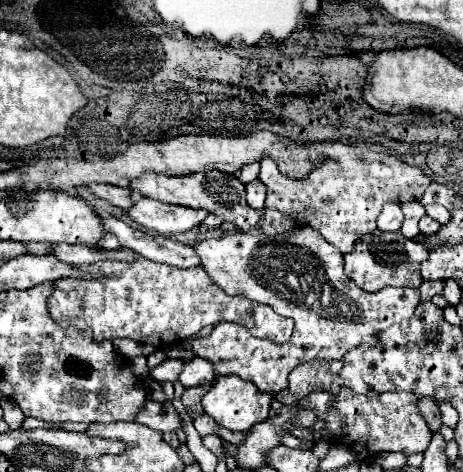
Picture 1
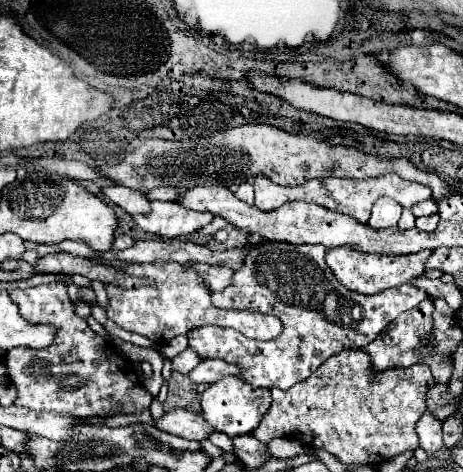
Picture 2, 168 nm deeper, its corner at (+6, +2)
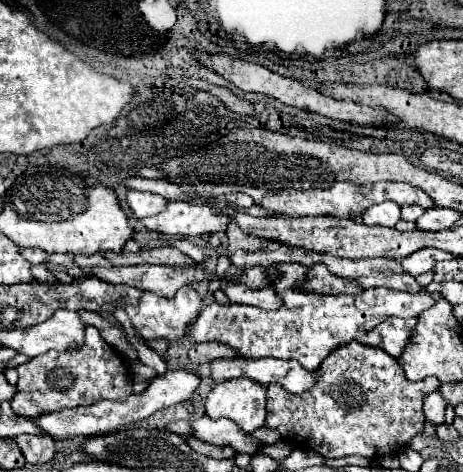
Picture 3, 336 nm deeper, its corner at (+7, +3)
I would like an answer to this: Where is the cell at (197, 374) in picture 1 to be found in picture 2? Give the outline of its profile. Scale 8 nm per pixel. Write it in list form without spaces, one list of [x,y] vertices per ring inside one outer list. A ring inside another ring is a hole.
[[[202,360],[188,376],[192,382],[200,384],[214,384],[218,378],[222,376],[238,376],[238,366],[230,366],[228,362],[222,362],[222,360]]]

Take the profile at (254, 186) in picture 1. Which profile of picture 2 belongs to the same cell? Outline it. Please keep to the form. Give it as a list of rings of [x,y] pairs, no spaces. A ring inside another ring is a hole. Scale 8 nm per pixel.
[[[242,182],[240,188],[236,190],[236,196],[246,204],[254,204],[254,188],[252,188],[252,184],[250,182]]]

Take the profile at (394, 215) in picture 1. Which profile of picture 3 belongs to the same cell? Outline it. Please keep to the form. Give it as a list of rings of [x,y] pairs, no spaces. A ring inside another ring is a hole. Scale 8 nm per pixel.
[[[393,201],[373,205],[365,209],[363,213],[363,223],[373,227],[373,225],[383,225],[383,227],[395,227],[395,223],[401,219],[401,207]]]

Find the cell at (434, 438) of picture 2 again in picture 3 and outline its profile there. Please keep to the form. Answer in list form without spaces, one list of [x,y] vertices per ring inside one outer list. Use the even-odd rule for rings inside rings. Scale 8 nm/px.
[[[433,391],[423,401],[423,413],[433,425],[441,425],[445,421],[445,399],[439,391]]]

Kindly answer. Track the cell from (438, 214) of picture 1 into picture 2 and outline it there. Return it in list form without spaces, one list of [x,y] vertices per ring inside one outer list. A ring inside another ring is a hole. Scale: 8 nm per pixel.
[[[430,198],[430,200],[424,200],[424,202],[416,204],[416,206],[412,208],[412,212],[414,212],[416,216],[430,216],[430,214],[436,214],[436,212],[438,212],[438,206],[436,206],[436,202]]]

